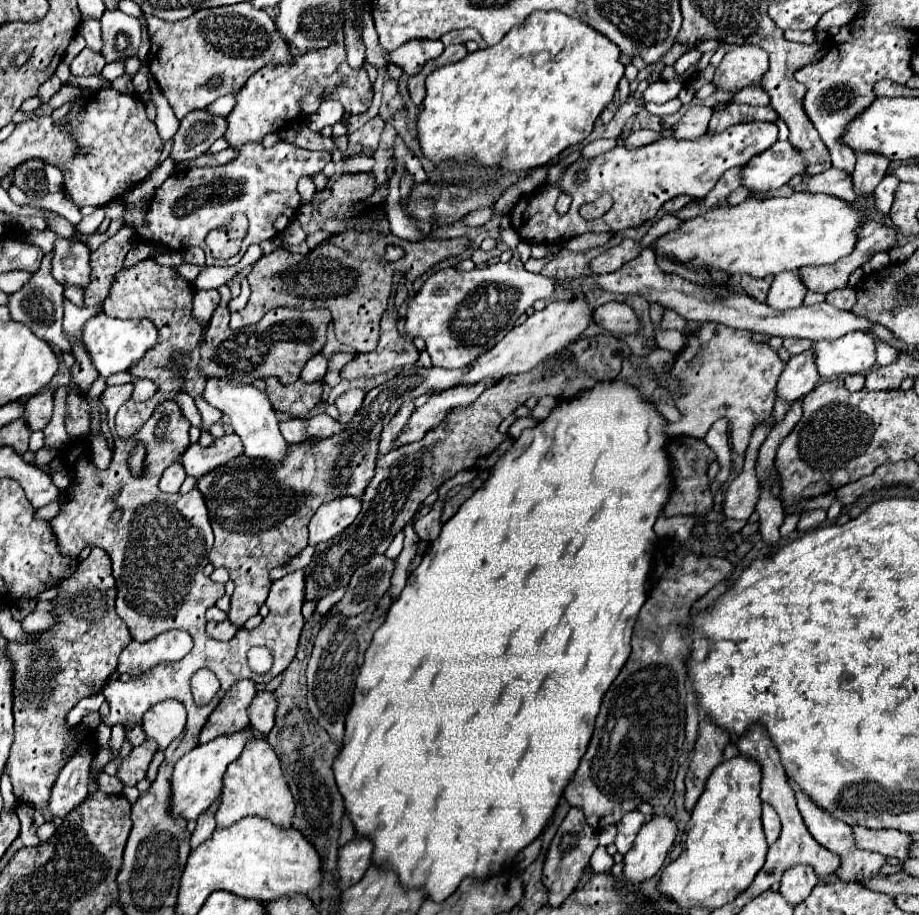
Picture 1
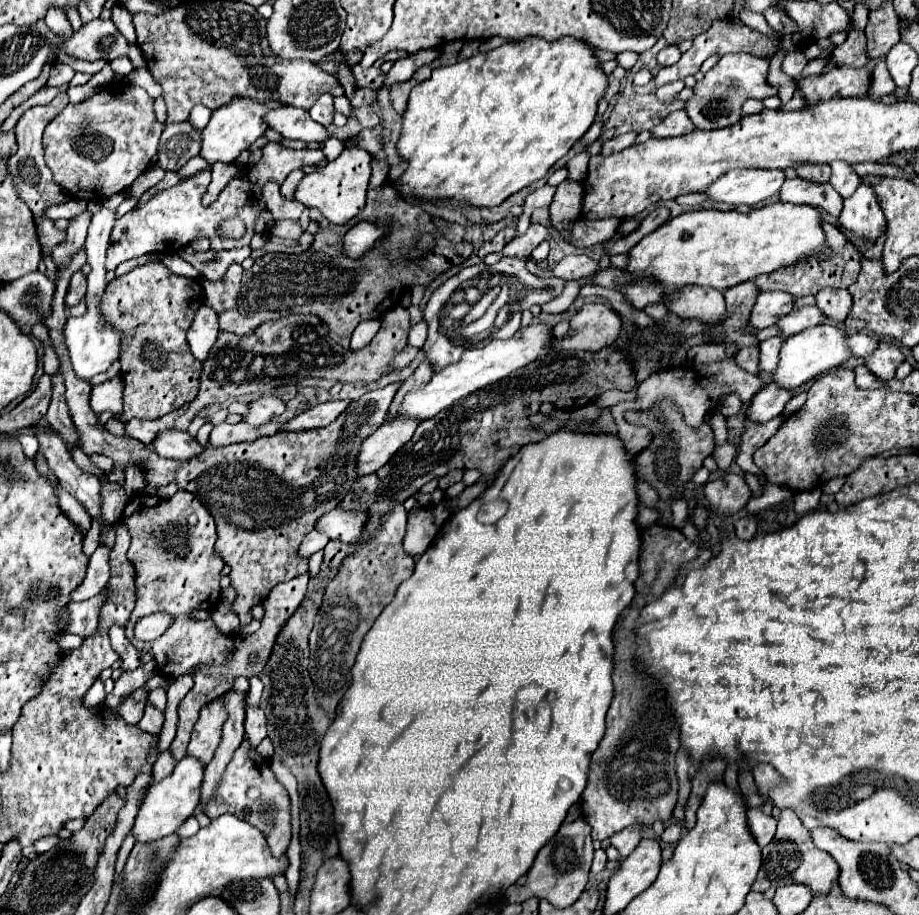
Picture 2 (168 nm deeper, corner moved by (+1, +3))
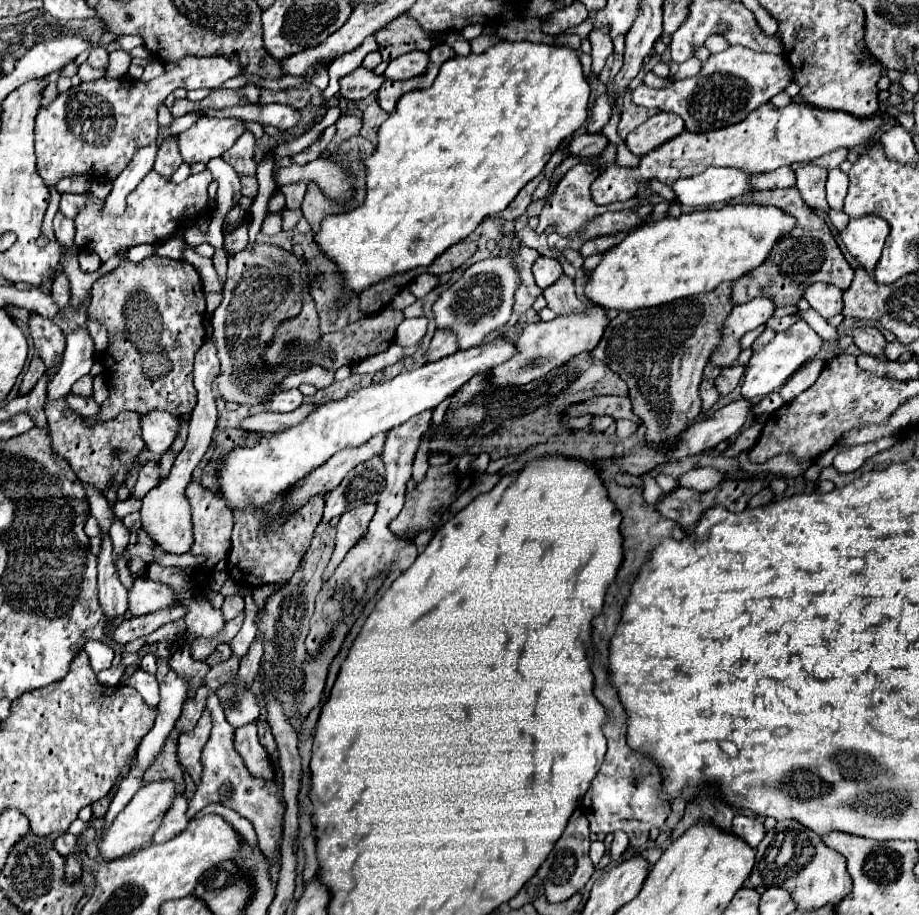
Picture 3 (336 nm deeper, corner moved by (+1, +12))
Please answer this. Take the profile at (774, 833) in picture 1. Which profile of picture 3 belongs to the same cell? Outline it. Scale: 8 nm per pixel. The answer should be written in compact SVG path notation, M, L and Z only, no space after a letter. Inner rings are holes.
M736 815L734 821L732 821L732 831L744 841L748 843L752 849L758 847L758 843L762 841L764 837L764 827L762 823L756 823L752 817L746 817L746 815Z

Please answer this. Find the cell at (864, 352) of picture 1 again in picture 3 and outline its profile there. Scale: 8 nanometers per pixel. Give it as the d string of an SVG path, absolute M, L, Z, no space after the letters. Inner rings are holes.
M798 319L792 327L788 327L786 331L782 333L776 333L776 337L764 345L762 349L754 351L750 361L746 363L746 371L744 371L744 379L740 383L740 397L742 399L748 399L748 401L758 401L762 397L766 397L768 393L772 391L778 391L784 381L800 369L800 365L804 365L808 359L816 357L818 351L822 349L822 339L812 331L812 327Z

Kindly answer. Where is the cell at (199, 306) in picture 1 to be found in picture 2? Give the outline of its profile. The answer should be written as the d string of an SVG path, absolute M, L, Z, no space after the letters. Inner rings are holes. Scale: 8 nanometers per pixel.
M202 304L196 314L194 314L194 322L188 330L188 344L190 344L190 350L192 354L202 360L210 348L214 346L216 342L216 336L218 336L218 314L214 312L212 306L208 304Z

